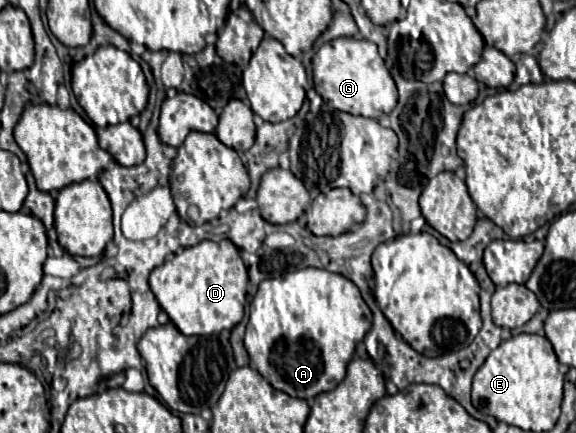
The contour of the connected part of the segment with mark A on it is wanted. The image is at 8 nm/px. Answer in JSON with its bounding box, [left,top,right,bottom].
[244,267,372,399]

